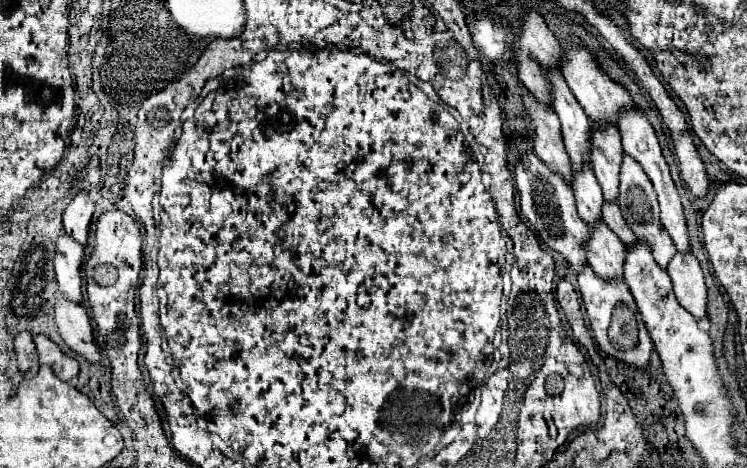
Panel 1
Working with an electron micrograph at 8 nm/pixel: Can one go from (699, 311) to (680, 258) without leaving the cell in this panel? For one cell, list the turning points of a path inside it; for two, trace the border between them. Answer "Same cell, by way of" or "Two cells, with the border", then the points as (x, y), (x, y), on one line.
Same cell, by way of (681, 268)

